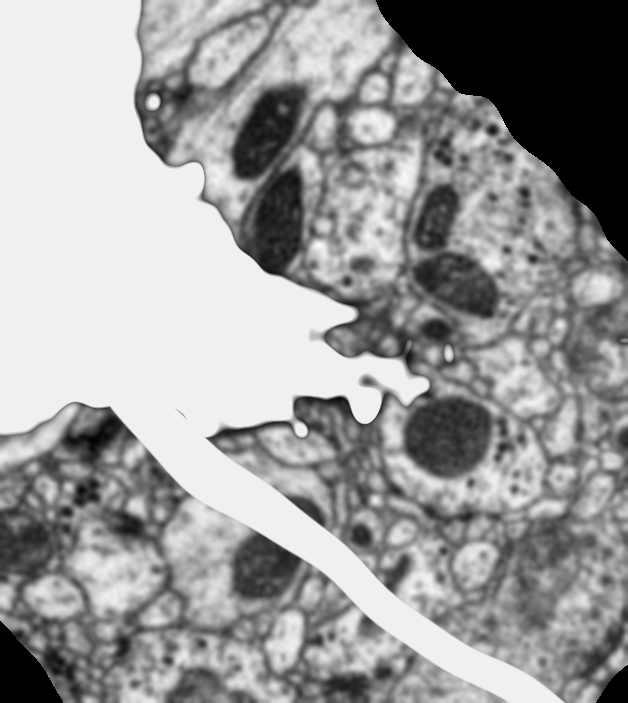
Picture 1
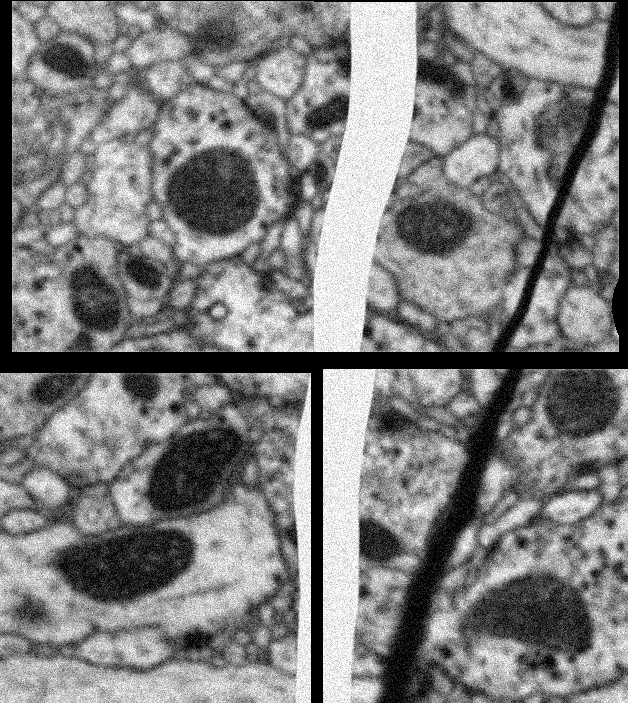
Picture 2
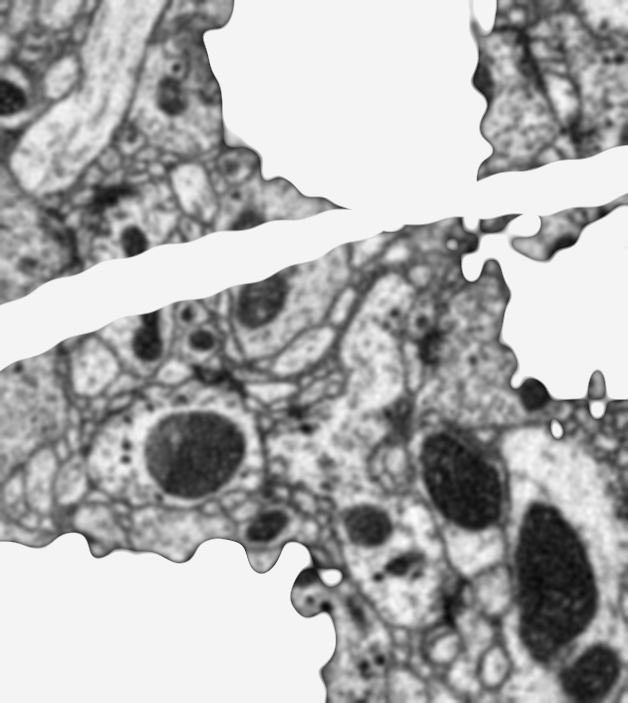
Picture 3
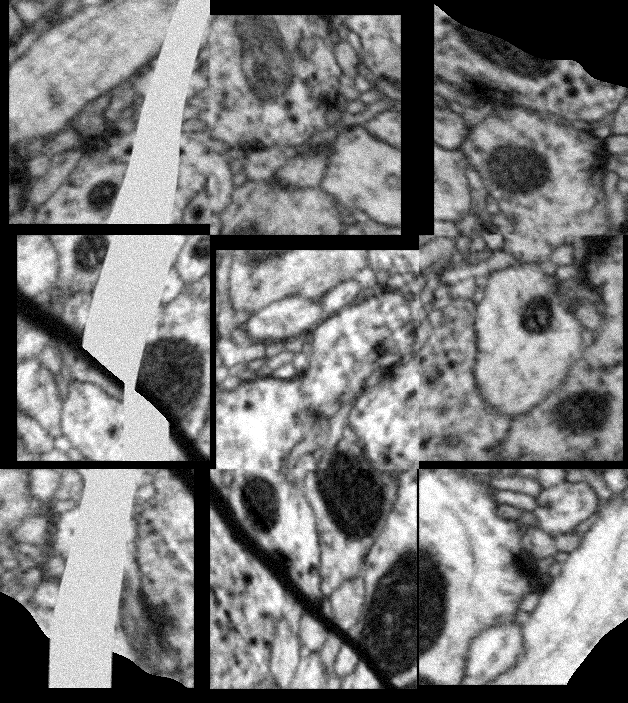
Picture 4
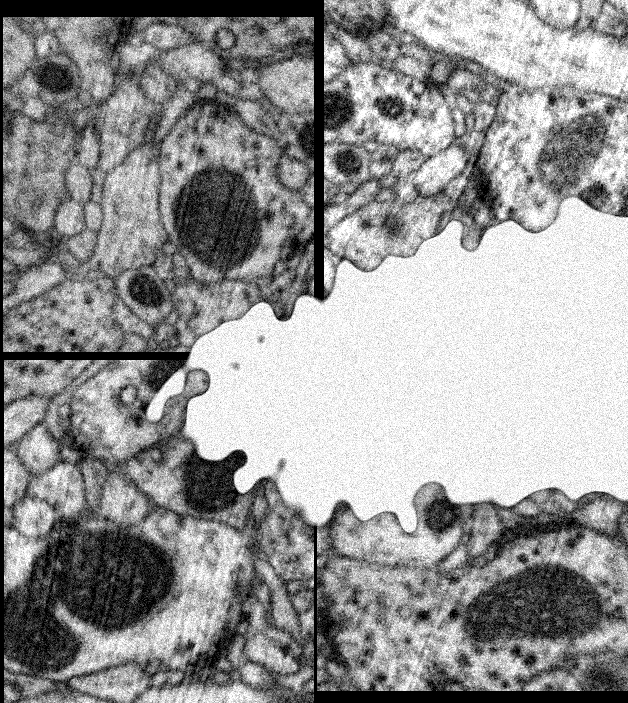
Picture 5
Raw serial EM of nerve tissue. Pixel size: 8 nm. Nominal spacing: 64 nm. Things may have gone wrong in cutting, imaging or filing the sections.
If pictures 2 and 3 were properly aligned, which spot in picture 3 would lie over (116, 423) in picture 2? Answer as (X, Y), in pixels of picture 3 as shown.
(403, 560)

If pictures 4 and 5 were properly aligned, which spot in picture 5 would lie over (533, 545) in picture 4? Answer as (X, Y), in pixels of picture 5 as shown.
(232, 643)

